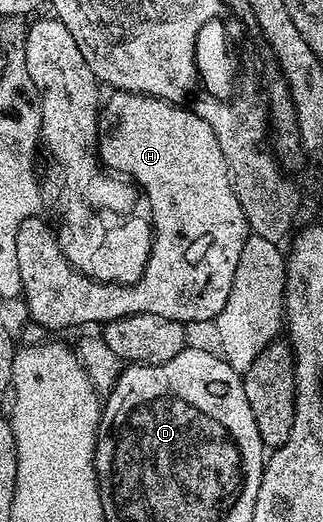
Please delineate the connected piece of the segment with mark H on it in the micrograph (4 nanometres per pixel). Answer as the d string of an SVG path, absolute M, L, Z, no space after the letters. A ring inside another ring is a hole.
M111 90L109 94L98 113L98 158L111 172L129 176L145 202L146 199L150 202L148 214L153 235L146 268L134 283L101 283L90 279L66 260L55 228L51 224L49 227L38 215L28 217L28 221L16 229L16 265L22 286L21 298L26 299L30 310L29 322L50 332L82 327L85 323L105 325L136 313L156 313L156 317L168 317L183 325L209 324L220 309L224 309L224 301L228 301L240 249L244 249L244 241L252 234L230 184L220 141L216 141L216 133L212 133L208 121L201 119L189 106L131 91Z

